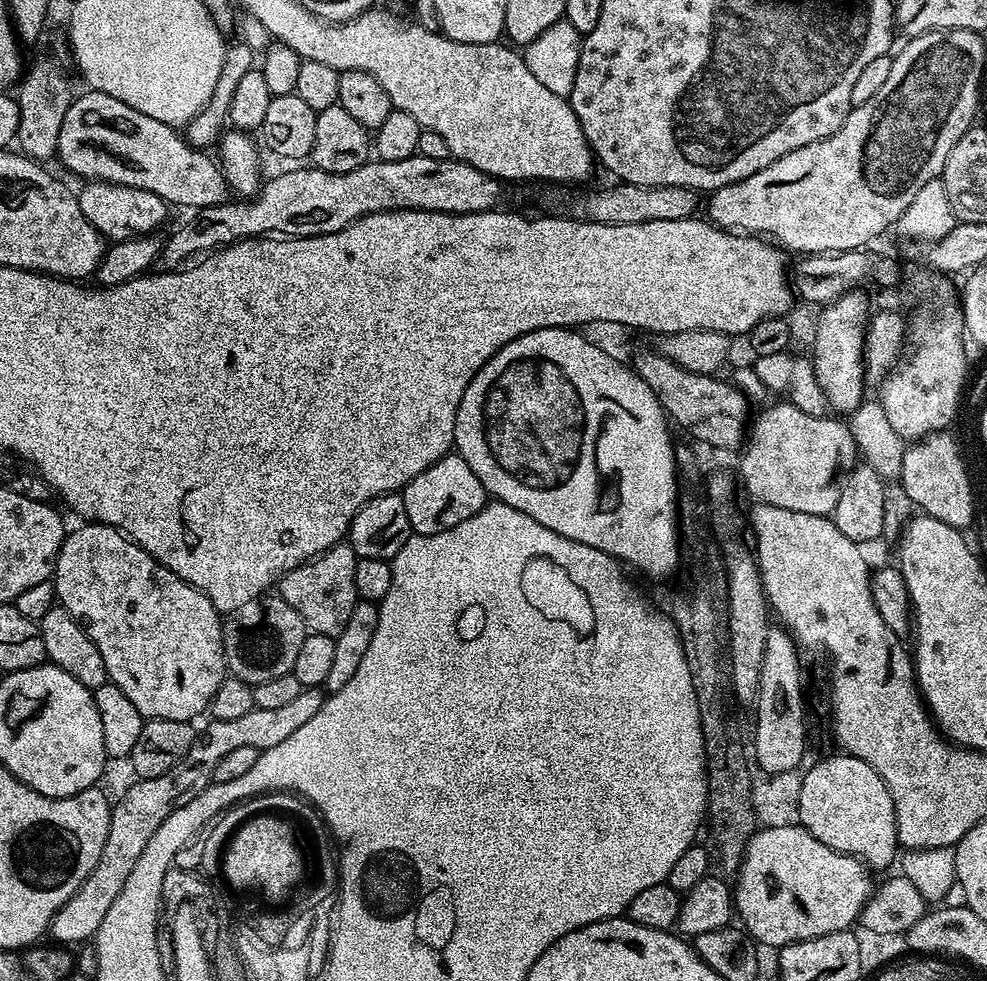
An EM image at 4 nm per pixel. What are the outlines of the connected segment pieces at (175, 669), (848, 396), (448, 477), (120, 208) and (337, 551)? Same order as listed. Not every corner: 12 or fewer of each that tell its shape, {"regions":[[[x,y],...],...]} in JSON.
{"regions":[[[119,528],[54,569],[108,679],[195,721],[226,678],[221,613]],[[853,290],[825,305],[812,336],[827,407],[851,414],[866,399],[870,309]],[[443,456],[403,488],[418,536],[450,530],[486,503],[478,474]],[[85,183],[82,214],[108,242],[151,236],[170,205],[150,190]],[[341,542],[280,577],[309,633],[342,634],[358,599]]]}

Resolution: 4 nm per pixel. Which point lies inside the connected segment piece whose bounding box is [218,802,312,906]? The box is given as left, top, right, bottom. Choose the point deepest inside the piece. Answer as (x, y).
(261, 862)

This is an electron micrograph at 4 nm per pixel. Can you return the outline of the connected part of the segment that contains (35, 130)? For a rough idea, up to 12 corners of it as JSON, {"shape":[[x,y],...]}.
{"shape":[[58,61],[27,65],[15,143],[28,159],[56,156],[74,99]]}

